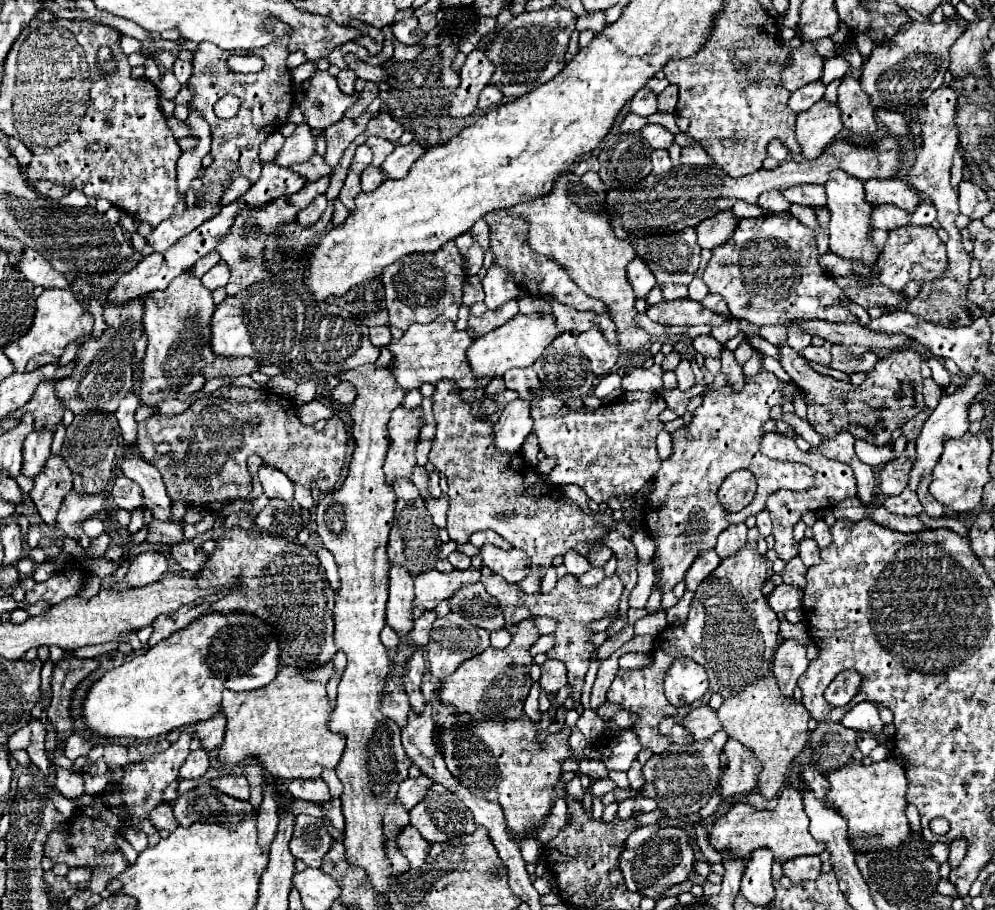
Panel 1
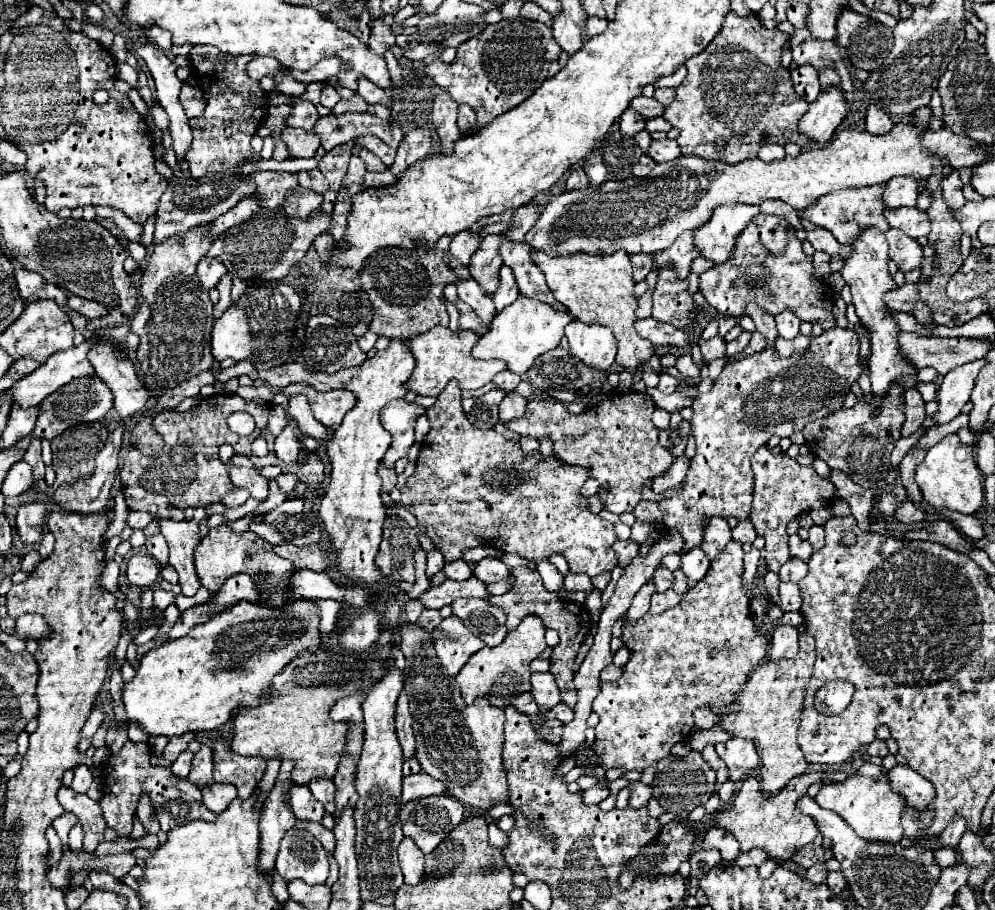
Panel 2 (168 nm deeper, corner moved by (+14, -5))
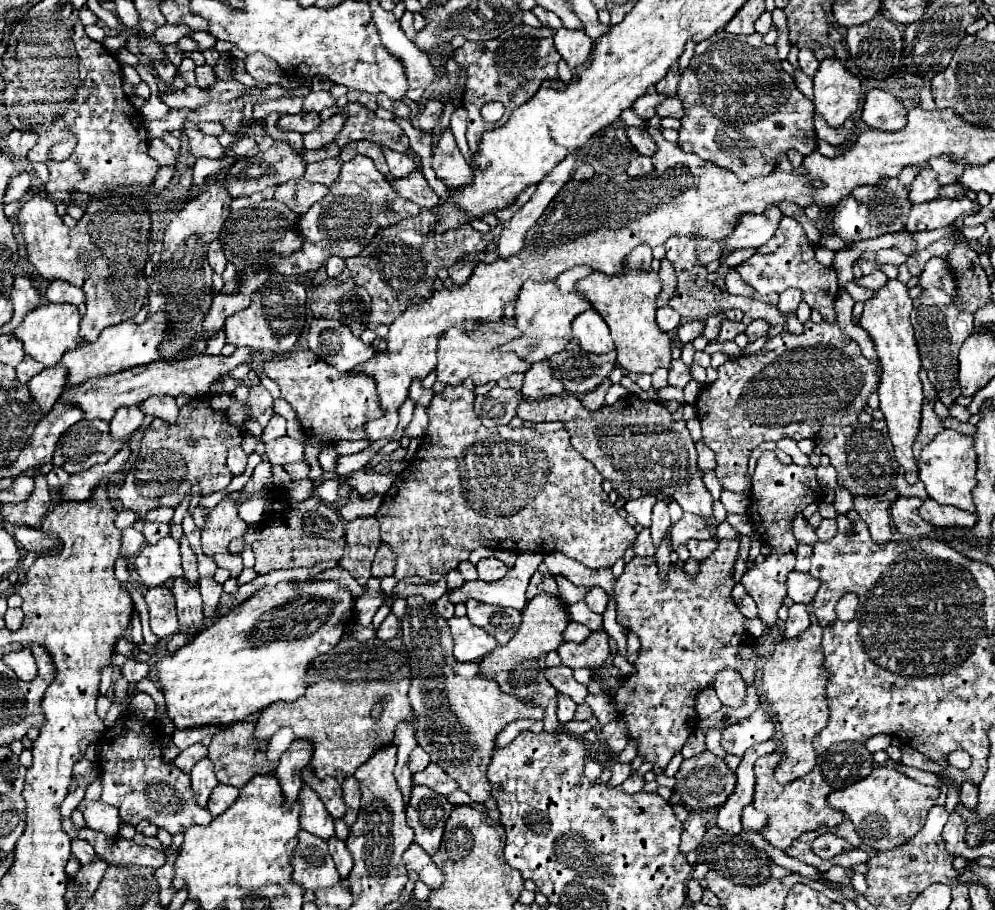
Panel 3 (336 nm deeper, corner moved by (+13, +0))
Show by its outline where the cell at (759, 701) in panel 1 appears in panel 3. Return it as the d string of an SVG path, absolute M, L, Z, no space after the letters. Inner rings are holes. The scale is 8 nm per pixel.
M811 624L795 642L779 642L763 666L761 676L761 696L765 704L771 706L771 712L779 724L779 750L783 754L779 766L775 768L775 778L779 784L793 782L799 776L805 776L815 766L813 738L827 724L827 702L825 686L827 676L823 668L823 648L821 648L821 626Z

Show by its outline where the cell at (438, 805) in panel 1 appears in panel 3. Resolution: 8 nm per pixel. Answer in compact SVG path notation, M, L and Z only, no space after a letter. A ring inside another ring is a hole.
M413 786L407 802L407 824L415 832L415 842L427 852L435 854L443 836L443 828L453 812L449 800L435 794L427 786Z

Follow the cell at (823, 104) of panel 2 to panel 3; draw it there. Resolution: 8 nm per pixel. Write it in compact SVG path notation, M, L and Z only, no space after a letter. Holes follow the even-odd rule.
M825 58L819 66L819 70L813 76L815 84L815 114L825 118L825 122L831 128L841 128L847 118L851 118L859 110L859 98L861 98L861 80L853 76L837 58Z

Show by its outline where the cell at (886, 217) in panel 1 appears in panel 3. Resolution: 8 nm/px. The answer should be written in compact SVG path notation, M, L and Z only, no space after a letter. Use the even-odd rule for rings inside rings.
M937 198L931 202L913 204L905 228L915 232L915 230L935 230L935 228L951 226L959 216L975 214L975 208L977 202L969 198L959 198L959 200Z

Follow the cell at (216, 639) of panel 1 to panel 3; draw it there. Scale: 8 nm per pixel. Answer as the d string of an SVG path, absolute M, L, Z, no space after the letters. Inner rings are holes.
M279 582L277 586L273 588L261 588L259 592L255 592L249 600L241 602L239 606L235 606L229 614L221 616L219 620L215 620L211 626L203 628L199 634L195 634L185 646L181 646L177 652L173 654L165 654L163 658L159 658L155 662L155 674L157 674L157 684L159 684L159 690L163 692L165 696L165 718L169 722L175 724L175 728L195 728L195 726L227 726L227 724L233 724L233 722L239 722L239 720L245 720L247 716L251 714L257 714L261 712L267 704L271 702L277 702L277 700L283 700L283 702L291 702L299 696L305 694L305 668L309 666L309 662L319 656L319 654L325 654L329 652L343 636L343 630L345 630L345 622L349 622L353 618L353 600L351 600L351 594L347 588L341 588L341 586L335 586L335 582L313 582L313 584L307 584L307 586L291 586L287 582Z

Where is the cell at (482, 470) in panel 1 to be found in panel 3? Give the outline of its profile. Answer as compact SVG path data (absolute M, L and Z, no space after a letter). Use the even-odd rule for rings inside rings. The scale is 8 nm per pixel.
M465 380L459 386L447 386L441 394L435 394L427 414L429 414L429 426L421 438L417 456L413 458L413 462L409 464L409 468L399 476L399 480L395 482L395 488L399 492L395 492L395 496L391 498L391 492L385 496L383 508L379 508L379 512L375 514L375 518L381 522L381 536L385 542L389 542L395 550L397 556L397 564L395 564L395 576L397 580L407 578L407 576L419 576L425 578L429 582L437 582L445 576L445 572L457 568L459 562L467 560L471 550L475 548L495 548L495 550L519 550L519 552L541 552L541 554L549 554L549 552L563 552L565 556L597 570L597 568L611 568L617 560L621 560L623 552L631 546L631 542L635 540L635 530L633 526L627 524L627 520L623 520L615 506L609 504L607 494L601 490L601 482L603 476L599 474L599 470L587 460L583 458L577 450L573 450L573 446L569 444L569 434L567 430L557 430L551 434L537 434L533 428L509 428L509 426L495 426L495 428L485 428L481 424L481 420L475 416L473 412L473 400L475 400L475 386L471 380Z

